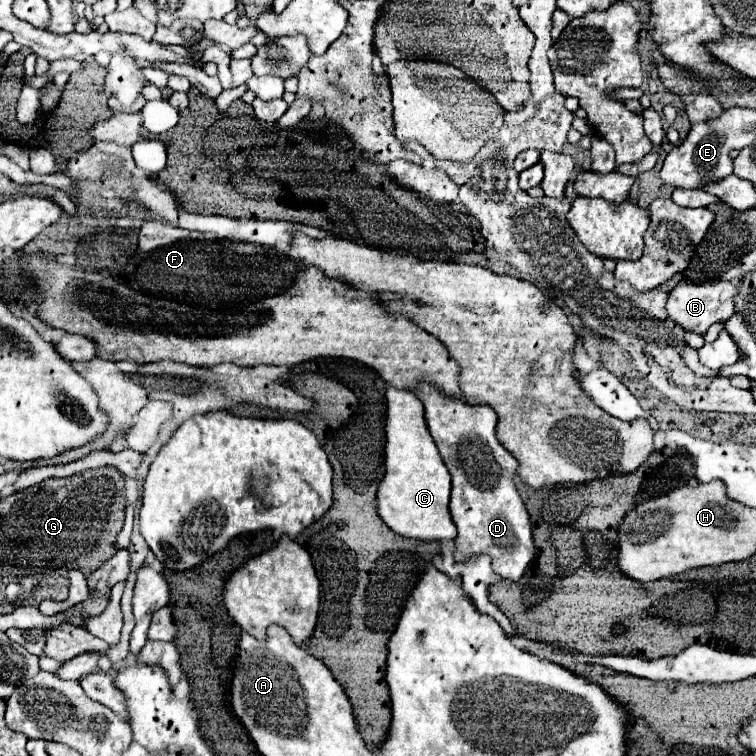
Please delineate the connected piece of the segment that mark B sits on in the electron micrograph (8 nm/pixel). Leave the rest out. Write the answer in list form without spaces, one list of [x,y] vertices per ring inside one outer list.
[[[712,282],[712,284],[676,284],[670,292],[668,292],[668,300],[666,300],[666,312],[668,318],[672,318],[674,322],[678,322],[680,326],[688,328],[688,330],[696,330],[700,334],[704,334],[710,324],[714,322],[724,322],[734,314],[734,298],[736,298],[738,286],[732,282]]]

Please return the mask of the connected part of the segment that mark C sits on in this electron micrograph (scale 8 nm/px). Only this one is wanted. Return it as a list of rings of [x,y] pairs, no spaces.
[[[388,386],[388,414],[386,414],[386,474],[378,486],[378,514],[380,518],[400,536],[416,538],[416,540],[454,540],[456,524],[450,516],[450,472],[444,466],[438,448],[428,432],[428,424],[424,418],[424,404],[418,400],[414,392],[398,390]]]

